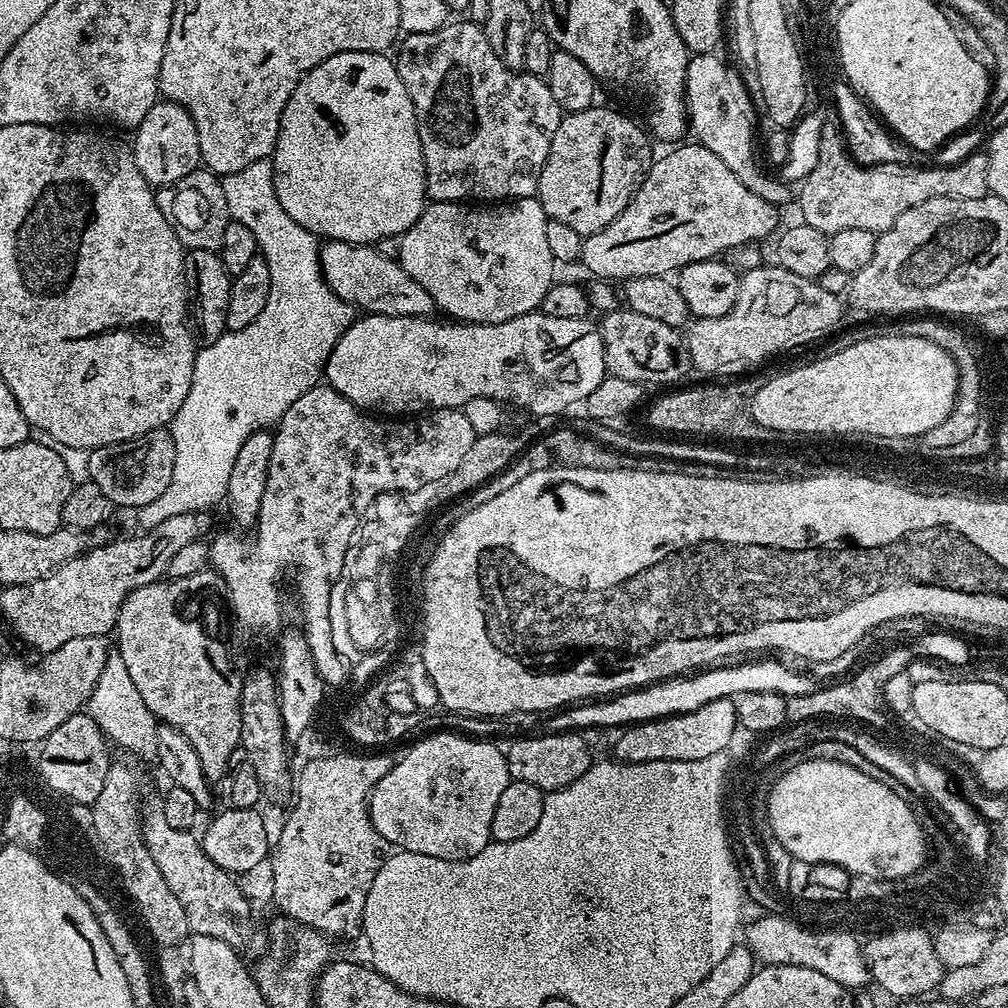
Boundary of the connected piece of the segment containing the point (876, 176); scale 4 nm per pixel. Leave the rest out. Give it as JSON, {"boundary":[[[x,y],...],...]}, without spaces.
{"boundary":[[[825,123],[819,143],[818,164],[798,188],[798,204],[803,223],[829,234],[838,230],[861,229],[884,232],[910,206],[930,198],[982,198],[988,191],[988,158],[977,150],[972,156],[948,167],[911,168],[911,163],[882,164],[865,167],[852,159],[838,125]]]}

